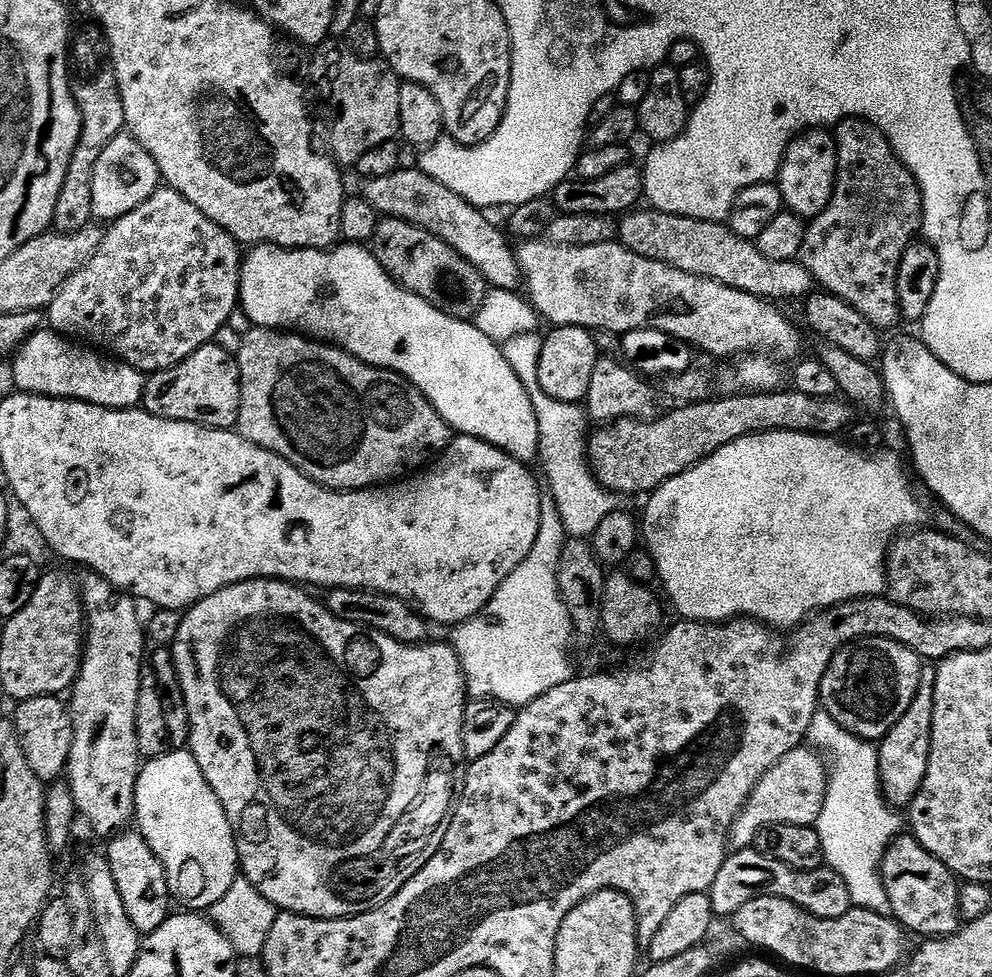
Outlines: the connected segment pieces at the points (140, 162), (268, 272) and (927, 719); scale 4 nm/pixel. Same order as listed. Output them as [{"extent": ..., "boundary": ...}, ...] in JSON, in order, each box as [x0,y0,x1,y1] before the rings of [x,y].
[{"extent":[92,134,161,222],"boundary":[[[130,134],[124,136],[112,136],[109,139],[106,150],[98,158],[94,166],[92,178],[92,214],[98,221],[111,222],[122,218],[122,214],[130,214],[150,194],[154,194],[161,187],[160,171],[150,158],[150,154]]]},{"extent":[238,243,540,465],"boundary":[[[341,243],[331,250],[326,248],[280,248],[276,244],[258,244],[247,249],[240,265],[240,298],[238,301],[239,311],[244,311],[244,316],[249,321],[249,325],[258,328],[275,328],[277,330],[295,330],[300,334],[307,334],[317,342],[323,342],[329,346],[339,346],[344,351],[356,356],[364,364],[372,364],[376,368],[386,368],[389,372],[397,372],[400,376],[405,376],[417,390],[423,394],[428,401],[438,410],[438,414],[452,427],[453,433],[461,436],[473,436],[482,442],[492,444],[498,450],[510,454],[515,460],[520,460],[524,464],[531,465],[540,454],[540,439],[538,438],[538,414],[530,402],[530,394],[526,394],[526,386],[514,374],[510,362],[506,362],[504,349],[495,340],[486,338],[482,330],[476,328],[475,323],[467,320],[459,320],[418,298],[418,294],[408,292],[397,284],[388,272],[377,261],[375,256],[367,247],[359,243]]]},{"extent":[879,663,936,810],"boundary":[[[925,663],[922,668],[918,694],[910,702],[910,710],[898,718],[896,725],[879,741],[880,786],[884,789],[884,798],[893,809],[904,810],[911,804],[919,792],[926,776],[928,765],[929,739],[934,716],[934,682],[936,681],[936,664]]]}]

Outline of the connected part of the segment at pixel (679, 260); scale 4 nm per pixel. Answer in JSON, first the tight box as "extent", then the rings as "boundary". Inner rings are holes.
{"extent":[618,210,814,302],"boundary":[[[633,210],[619,217],[618,240],[626,250],[642,254],[642,258],[662,262],[686,274],[722,282],[722,286],[754,294],[769,302],[803,302],[814,291],[813,278],[803,264],[796,260],[774,262],[774,258],[766,258],[766,254],[762,254],[762,250],[758,250],[753,241],[734,234],[727,223],[686,218],[655,210],[640,211]]]}

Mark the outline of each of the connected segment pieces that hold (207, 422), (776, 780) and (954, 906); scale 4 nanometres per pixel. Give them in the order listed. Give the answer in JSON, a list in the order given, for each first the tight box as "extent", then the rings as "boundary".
[{"extent":[142,342,240,429],"boundary":[[[216,342],[203,344],[182,362],[161,372],[151,373],[144,382],[142,401],[144,411],[158,418],[198,424],[201,428],[235,429],[236,419],[240,413],[240,365],[236,363],[235,355],[231,351],[228,353],[218,345],[219,343]]]},{"extent":[728,746,829,850],"boundary":[[[801,746],[786,754],[756,784],[756,789],[748,796],[744,809],[732,824],[732,834],[728,847],[732,850],[750,848],[755,845],[756,835],[771,824],[793,824],[813,827],[822,814],[824,794],[828,789],[829,773],[826,764],[815,756],[811,747]]]},{"extent":[880,834,962,938],"boundary":[[[901,834],[893,840],[892,845],[886,850],[884,861],[880,863],[880,877],[886,886],[886,898],[890,898],[892,916],[901,928],[909,933],[917,932],[920,938],[943,938],[953,936],[960,931],[962,921],[958,910],[958,894],[960,884],[958,878],[934,854],[926,851],[911,834]]]}]

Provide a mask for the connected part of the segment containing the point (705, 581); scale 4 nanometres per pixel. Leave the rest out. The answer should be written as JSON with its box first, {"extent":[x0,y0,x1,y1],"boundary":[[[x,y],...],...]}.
{"extent":[642,432,920,630],"boundary":[[[759,432],[753,436],[743,436],[722,446],[687,472],[670,478],[647,497],[644,520],[642,516],[642,540],[643,543],[645,540],[646,549],[656,564],[659,583],[664,583],[673,606],[681,612],[679,615],[683,619],[723,624],[729,620],[747,618],[758,620],[772,630],[795,630],[813,614],[833,608],[835,604],[885,595],[889,547],[905,530],[915,529],[919,525],[916,523],[920,520],[920,504],[904,477],[904,468],[898,457],[891,456],[885,450],[877,451],[875,455],[865,454],[838,441],[830,436],[818,436],[815,432]]]}

